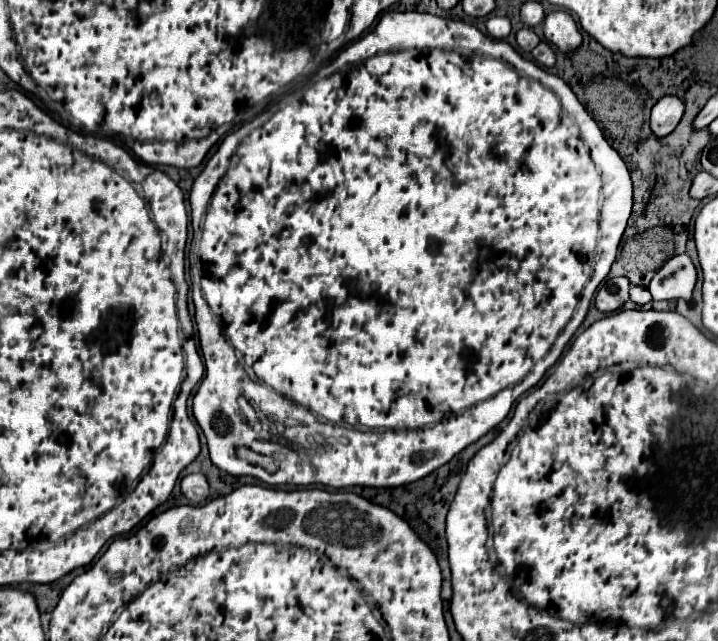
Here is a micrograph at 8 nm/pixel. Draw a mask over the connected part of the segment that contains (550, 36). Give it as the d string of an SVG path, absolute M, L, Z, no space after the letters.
M554 11L544 19L544 37L552 45L556 45L562 53L576 51L582 43L582 35L578 31L576 21L566 11Z

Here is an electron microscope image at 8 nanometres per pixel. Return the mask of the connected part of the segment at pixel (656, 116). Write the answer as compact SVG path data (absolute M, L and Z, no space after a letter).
M662 97L654 107L650 115L650 129L652 133L662 139L668 133L672 133L682 119L684 103L678 97Z

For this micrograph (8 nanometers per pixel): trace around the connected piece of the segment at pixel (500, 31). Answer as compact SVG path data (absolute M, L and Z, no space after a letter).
M490 17L486 21L486 29L488 29L488 33L492 37L506 39L510 35L510 31L512 31L512 25L510 25L510 19L506 19L506 17Z

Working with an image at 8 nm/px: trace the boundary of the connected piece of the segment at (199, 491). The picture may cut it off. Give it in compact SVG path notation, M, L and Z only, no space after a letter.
M194 473L194 475L186 475L182 479L182 493L188 497L190 503L194 505L200 505L208 499L210 495L210 487L208 487L208 481L202 473Z

